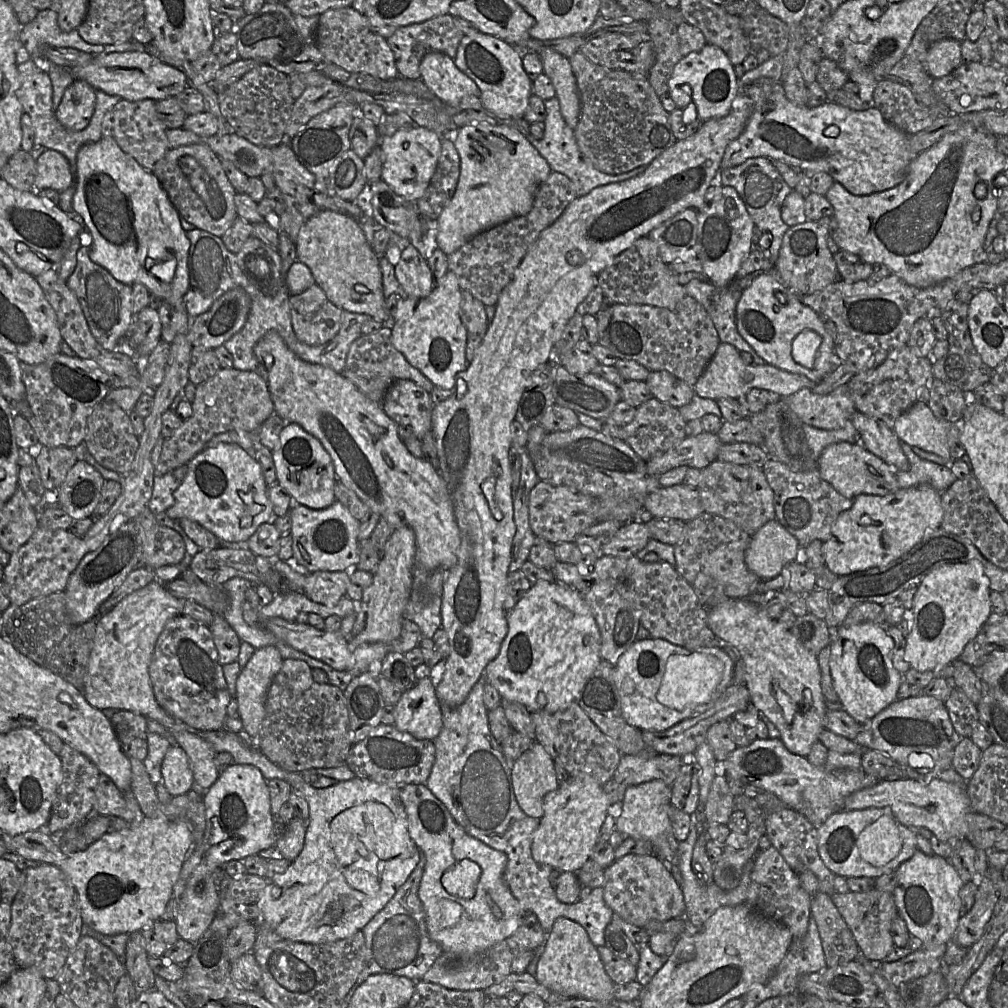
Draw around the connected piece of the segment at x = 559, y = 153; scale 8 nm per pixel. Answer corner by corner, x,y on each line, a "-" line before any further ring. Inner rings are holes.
555,96
549,100
545,100
544,103
546,107
546,118
544,121
545,130
543,138
536,139
532,135
525,137
528,138
527,140
547,161
552,171
562,173
572,181
577,197
585,196
595,187
625,181
644,172
647,166
640,166
629,172
616,175
606,174
596,169
581,153
574,136
574,129
568,126
561,114
558,98

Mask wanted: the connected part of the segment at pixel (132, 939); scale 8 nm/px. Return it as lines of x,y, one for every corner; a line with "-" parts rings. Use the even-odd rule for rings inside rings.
141,931
129,934
124,966
134,984
137,995
156,989
156,975
150,967
148,960
149,956
145,949
145,942

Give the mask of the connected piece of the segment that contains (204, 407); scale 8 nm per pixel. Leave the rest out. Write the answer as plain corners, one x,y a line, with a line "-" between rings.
234,367
220,368
213,377
196,386
192,415
183,421
170,437
164,439
155,476
173,472
176,468
187,465
217,434
230,430
257,432
274,412
267,382
259,373

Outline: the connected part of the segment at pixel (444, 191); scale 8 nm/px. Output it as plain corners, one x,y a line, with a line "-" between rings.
441,139
436,171
416,207
426,220
437,220
455,193
460,175
460,156
451,139

